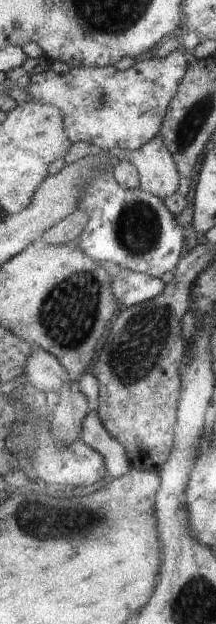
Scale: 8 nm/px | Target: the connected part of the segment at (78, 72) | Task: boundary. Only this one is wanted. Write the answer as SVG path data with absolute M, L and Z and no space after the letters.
M178 48L163 59L139 61L125 71L113 66L79 67L71 68L65 75L57 75L49 70L30 76L30 83L24 89L28 97L25 103L59 107L63 114L65 133L70 137L72 144L85 142L99 152L121 151L124 154L144 147L158 136L167 116L169 103L173 101L179 85L186 77L188 63L183 50Z

